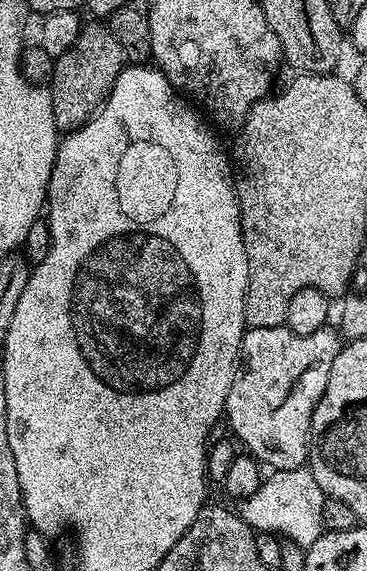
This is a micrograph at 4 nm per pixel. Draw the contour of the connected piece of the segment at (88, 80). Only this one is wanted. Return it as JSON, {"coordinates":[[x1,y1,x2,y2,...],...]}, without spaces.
{"coordinates":[[103,22,84,23,77,34,77,42,65,50,65,54,54,57,55,69,49,81,53,118,60,130,82,128,103,106,111,88,125,67,125,57,117,38,113,38,110,27]]}

